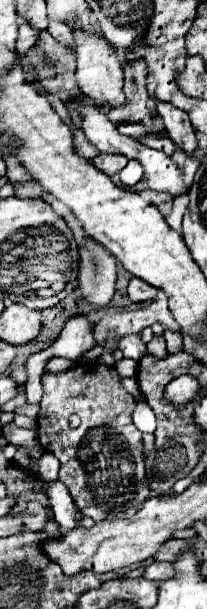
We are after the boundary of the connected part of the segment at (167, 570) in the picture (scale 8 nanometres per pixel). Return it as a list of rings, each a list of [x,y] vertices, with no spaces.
[[[154,561],[154,563],[150,563],[146,567],[144,577],[152,579],[152,581],[166,581],[166,579],[172,577],[172,563],[168,563],[168,561],[164,561],[164,563]]]

